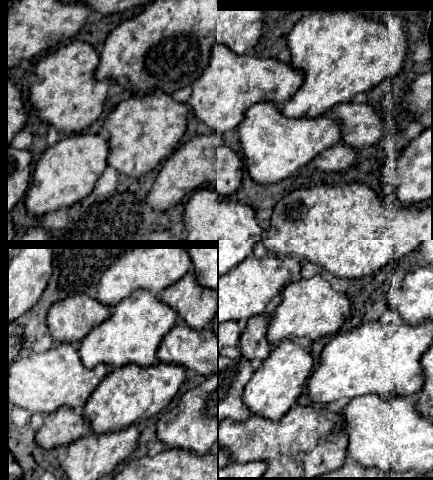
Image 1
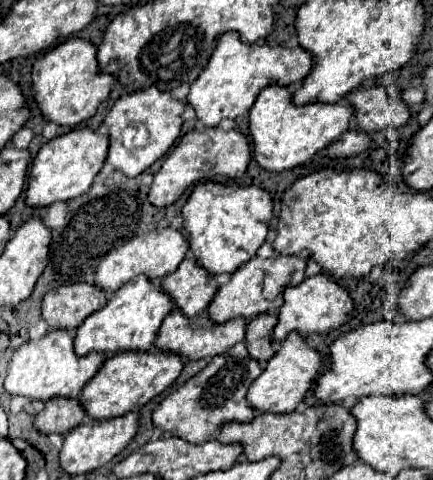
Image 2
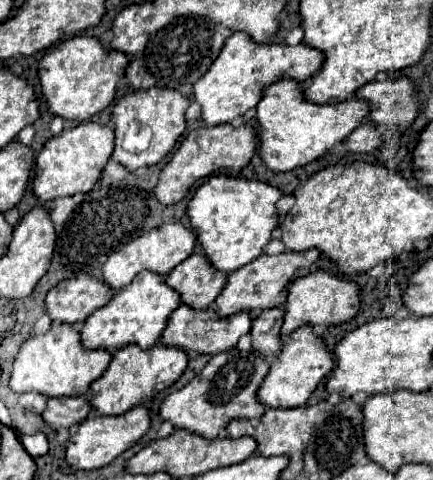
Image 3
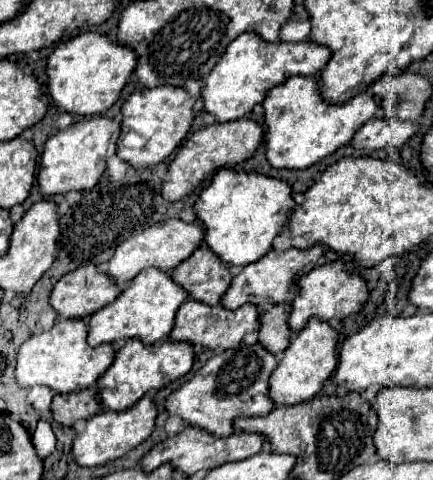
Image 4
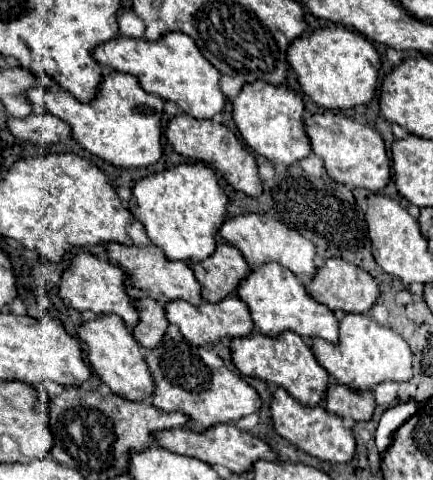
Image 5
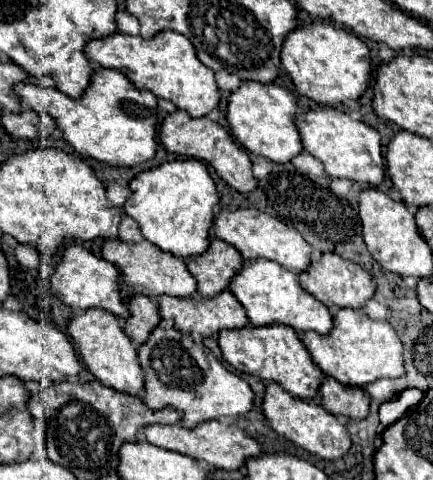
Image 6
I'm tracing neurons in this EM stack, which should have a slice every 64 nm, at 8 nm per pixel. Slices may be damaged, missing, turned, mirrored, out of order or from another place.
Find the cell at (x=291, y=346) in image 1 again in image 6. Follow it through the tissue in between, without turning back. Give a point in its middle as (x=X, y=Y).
(x=109, y=356)

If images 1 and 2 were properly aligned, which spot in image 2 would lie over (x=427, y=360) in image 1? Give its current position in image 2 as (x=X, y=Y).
(x=425, y=364)

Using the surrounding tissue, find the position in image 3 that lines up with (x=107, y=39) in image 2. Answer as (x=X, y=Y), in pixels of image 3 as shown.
(x=107, y=39)

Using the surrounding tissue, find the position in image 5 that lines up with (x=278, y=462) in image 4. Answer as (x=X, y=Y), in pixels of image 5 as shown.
(x=154, y=462)

